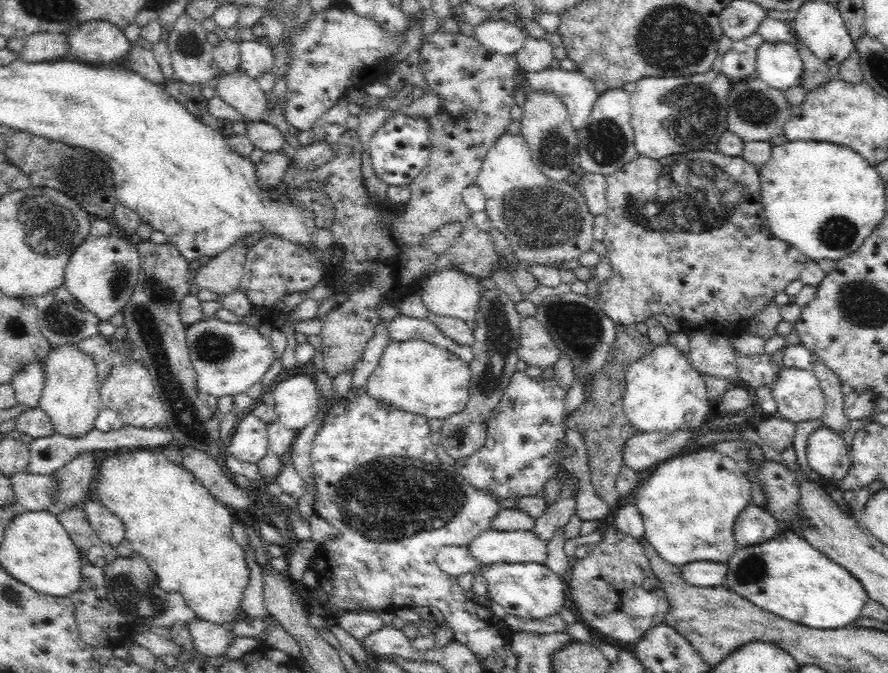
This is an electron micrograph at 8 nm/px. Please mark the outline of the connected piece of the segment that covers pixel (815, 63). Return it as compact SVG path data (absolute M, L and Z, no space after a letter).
M794 17L790 20L784 21L792 31L794 39L797 42L794 44L799 56L802 60L802 74L800 78L800 85L802 85L807 91L814 90L816 86L828 82L830 79L828 77L829 66L821 62L809 49L806 47L804 42L798 41L799 38L795 32Z

